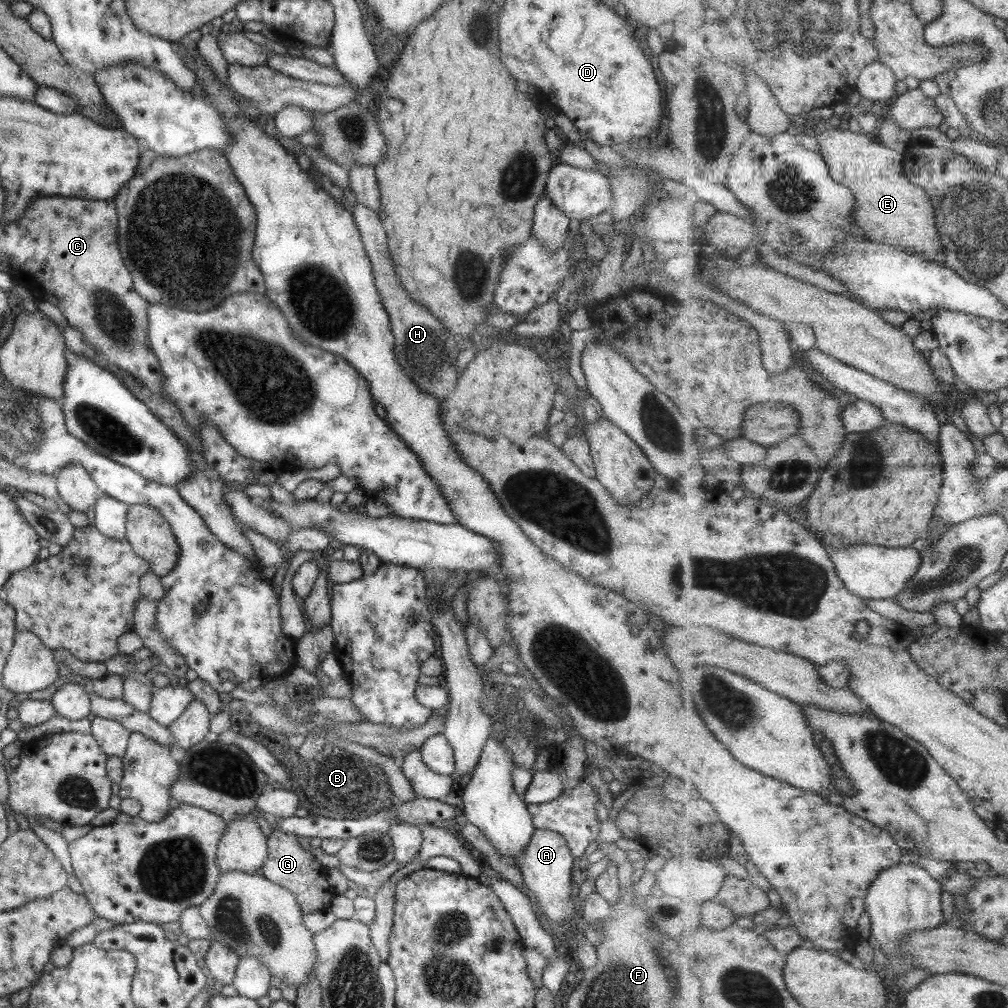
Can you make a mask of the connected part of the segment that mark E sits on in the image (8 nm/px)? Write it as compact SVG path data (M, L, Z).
M849 125L847 129L845 126L827 129L820 132L816 138L820 146L819 153L824 155L824 159L828 162L832 177L851 188L855 195L857 206L854 217L858 222L860 232L875 243L905 247L913 251L913 254L919 254L923 259L942 262L944 246L937 230L932 196L924 187L913 184L904 175L904 155L901 151L883 146L876 135L869 135Z

